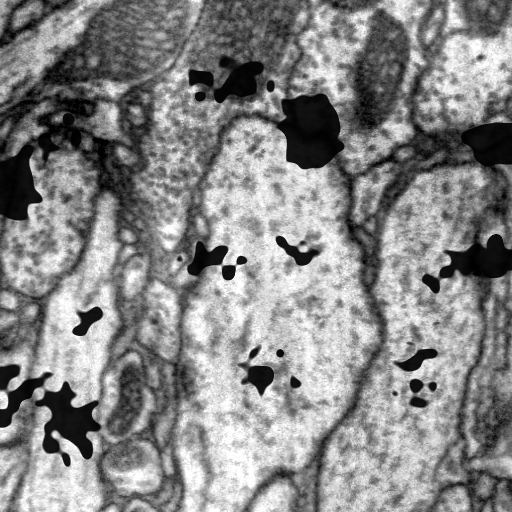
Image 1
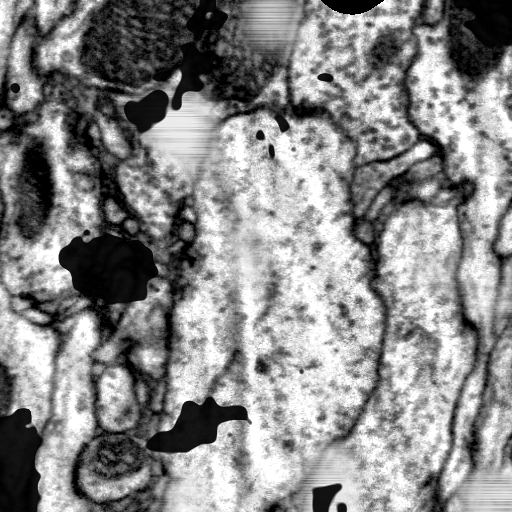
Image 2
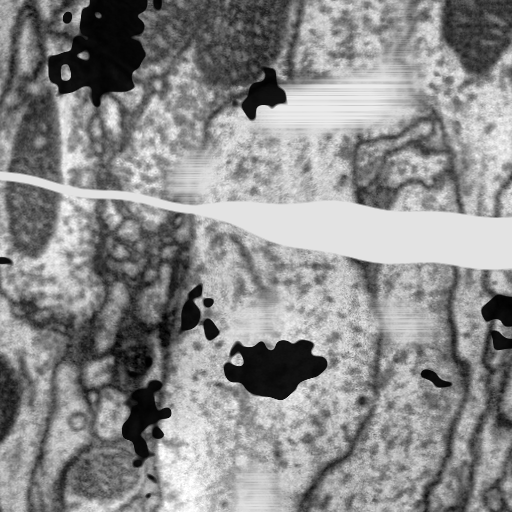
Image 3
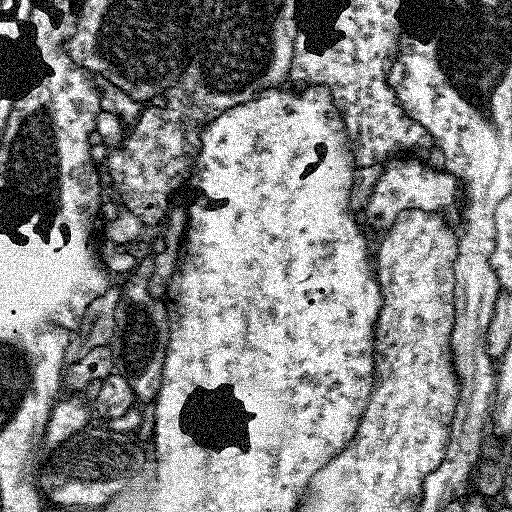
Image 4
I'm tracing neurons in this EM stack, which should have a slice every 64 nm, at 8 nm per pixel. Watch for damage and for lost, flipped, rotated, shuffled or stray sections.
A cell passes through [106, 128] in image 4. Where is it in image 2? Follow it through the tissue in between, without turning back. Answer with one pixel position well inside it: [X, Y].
[115, 143]

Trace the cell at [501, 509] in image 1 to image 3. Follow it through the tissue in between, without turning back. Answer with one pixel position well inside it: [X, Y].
[494, 500]

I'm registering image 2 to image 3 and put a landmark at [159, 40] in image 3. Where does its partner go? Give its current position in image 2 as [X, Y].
[156, 61]

